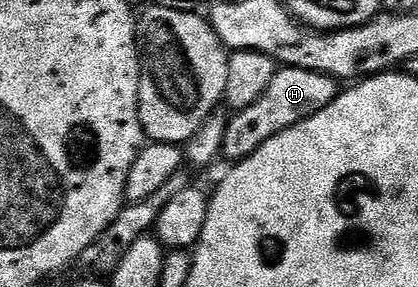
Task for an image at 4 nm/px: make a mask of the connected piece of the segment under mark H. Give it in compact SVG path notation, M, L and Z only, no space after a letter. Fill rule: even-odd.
M280 67L275 73L273 82L269 82L269 90L265 90L265 94L261 94L261 98L257 98L253 106L245 106L245 110L235 112L228 119L222 155L228 156L231 162L245 159L249 154L253 154L253 150L269 142L273 134L325 110L329 102L338 98L340 91L340 81L334 76L313 70Z

